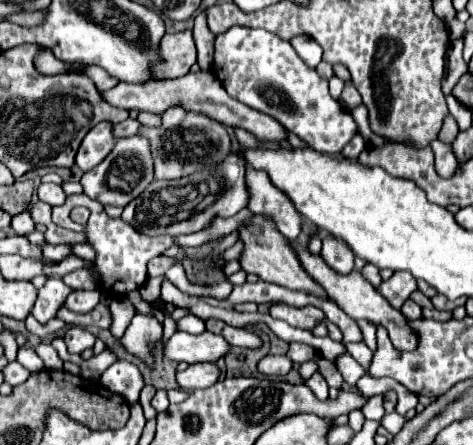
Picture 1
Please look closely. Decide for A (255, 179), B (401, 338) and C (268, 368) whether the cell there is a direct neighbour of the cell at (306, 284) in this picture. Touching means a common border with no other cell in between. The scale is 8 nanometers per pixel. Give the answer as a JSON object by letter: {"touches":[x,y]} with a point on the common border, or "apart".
{"A":{"touches":[276,227]},"B":{"touches":[308,273]},"C":"apart"}

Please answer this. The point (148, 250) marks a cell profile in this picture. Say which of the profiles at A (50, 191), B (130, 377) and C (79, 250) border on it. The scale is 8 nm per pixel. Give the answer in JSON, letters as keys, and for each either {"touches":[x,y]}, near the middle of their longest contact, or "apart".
{"A":{"touches":[62,203]},"B":"apart","C":{"touches":[93,249]}}

